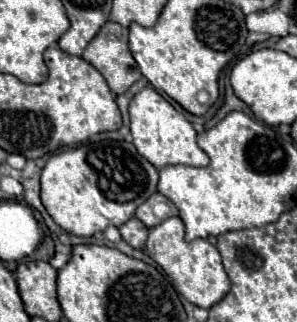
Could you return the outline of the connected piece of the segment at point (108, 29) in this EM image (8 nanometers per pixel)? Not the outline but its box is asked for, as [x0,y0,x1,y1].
[82,22,142,94]

